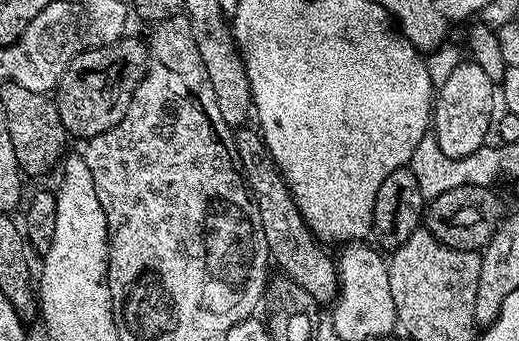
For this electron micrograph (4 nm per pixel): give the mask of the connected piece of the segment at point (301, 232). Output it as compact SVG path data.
M239 128L235 130L235 143L239 169L243 171L247 188L261 212L261 224L265 224L265 244L269 244L274 265L279 265L279 270L309 292L318 304L334 303L339 296L339 271L336 263L332 255L330 258L323 251L326 249L305 224L291 194L291 187L279 171L279 165L272 160L267 145L263 142L263 135L255 128Z

